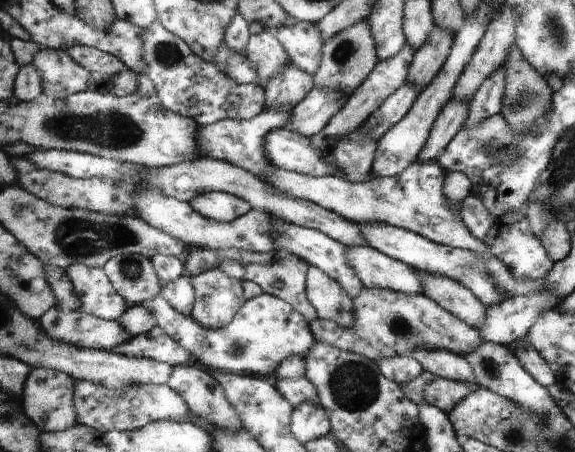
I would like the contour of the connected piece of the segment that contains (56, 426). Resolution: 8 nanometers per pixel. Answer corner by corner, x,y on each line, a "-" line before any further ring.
44,366
34,368
29,375
25,394
22,398
25,400
23,404
27,406
27,410
23,406
23,411
37,422
37,426
43,432
45,430
64,431
75,428
75,426
81,425
77,404
75,404
75,392
77,392
77,379
73,376

